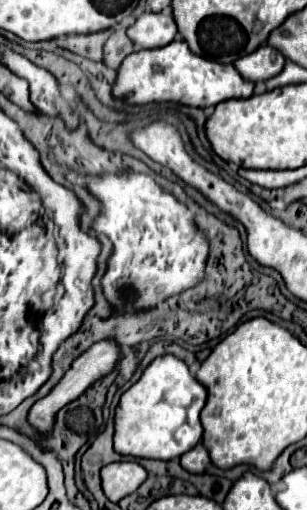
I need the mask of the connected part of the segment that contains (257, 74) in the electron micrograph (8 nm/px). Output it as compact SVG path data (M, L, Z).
M260 46L252 54L238 58L238 62L234 66L250 82L264 82L264 80L276 76L284 68L284 62L286 60L278 50L272 50L270 46Z

